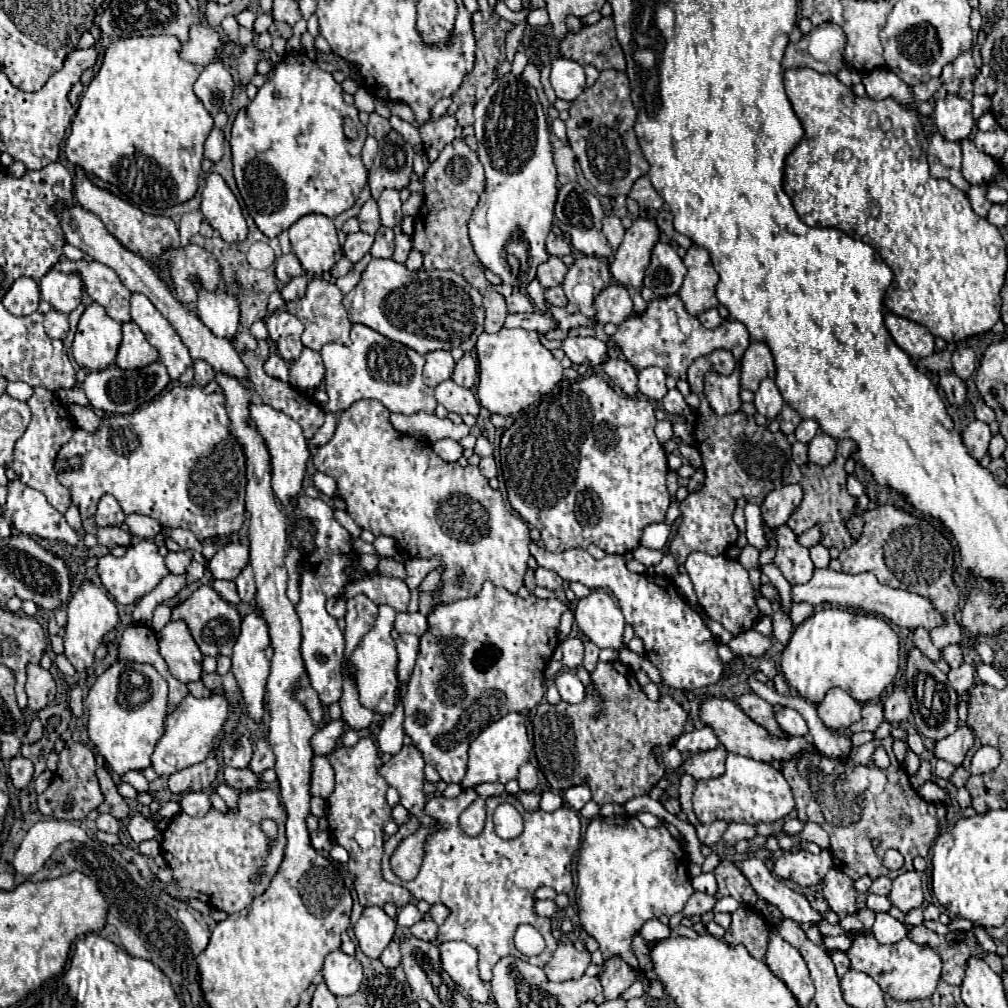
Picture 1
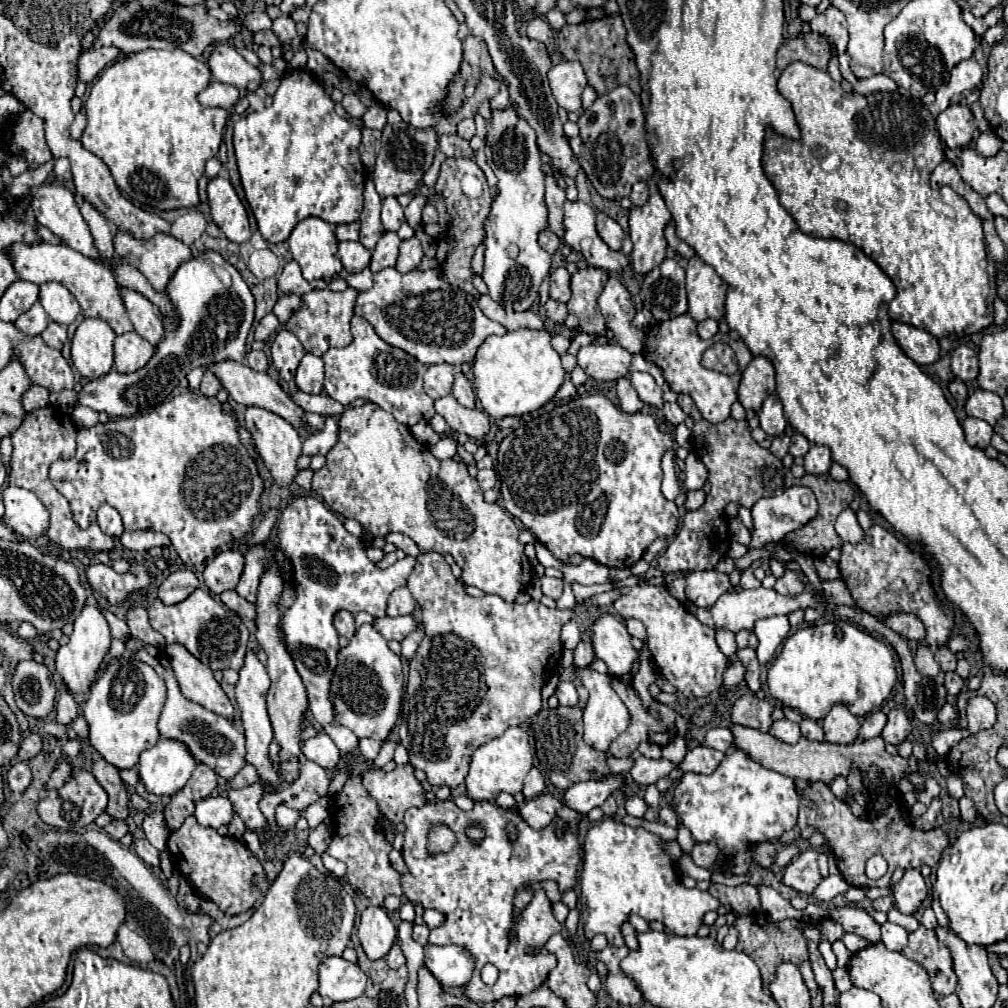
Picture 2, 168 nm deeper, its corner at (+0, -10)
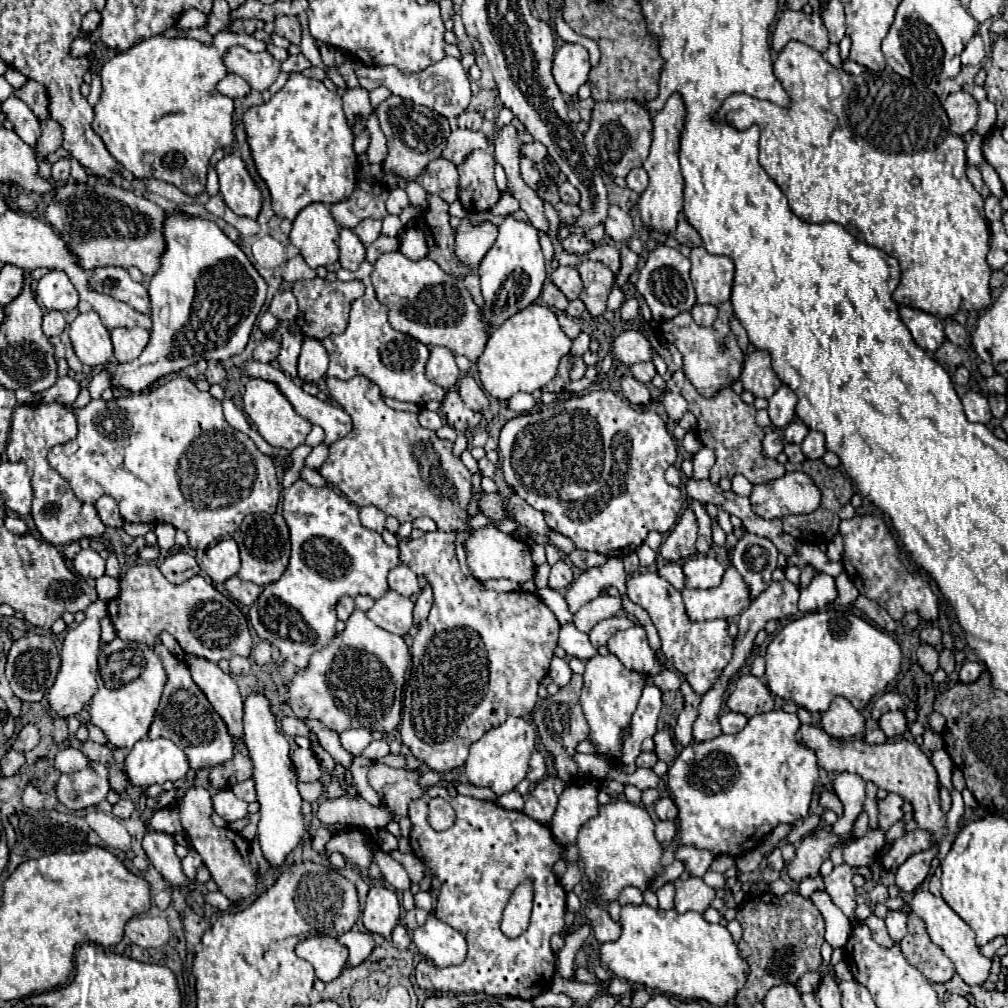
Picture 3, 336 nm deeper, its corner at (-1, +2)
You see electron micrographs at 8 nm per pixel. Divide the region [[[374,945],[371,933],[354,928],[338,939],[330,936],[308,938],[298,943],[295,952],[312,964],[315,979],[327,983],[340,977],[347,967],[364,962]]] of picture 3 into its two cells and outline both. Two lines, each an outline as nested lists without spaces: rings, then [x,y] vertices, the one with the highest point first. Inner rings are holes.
[[[356,928],[346,932],[343,936],[337,939],[344,947],[348,948],[348,963],[349,966],[357,966],[364,962],[368,955],[371,954],[375,945],[371,933],[357,931]]]
[[[314,936],[299,942],[295,949],[296,954],[312,964],[315,970],[315,979],[322,982],[332,982],[340,977],[347,969],[348,948],[344,947],[337,938],[330,936]]]

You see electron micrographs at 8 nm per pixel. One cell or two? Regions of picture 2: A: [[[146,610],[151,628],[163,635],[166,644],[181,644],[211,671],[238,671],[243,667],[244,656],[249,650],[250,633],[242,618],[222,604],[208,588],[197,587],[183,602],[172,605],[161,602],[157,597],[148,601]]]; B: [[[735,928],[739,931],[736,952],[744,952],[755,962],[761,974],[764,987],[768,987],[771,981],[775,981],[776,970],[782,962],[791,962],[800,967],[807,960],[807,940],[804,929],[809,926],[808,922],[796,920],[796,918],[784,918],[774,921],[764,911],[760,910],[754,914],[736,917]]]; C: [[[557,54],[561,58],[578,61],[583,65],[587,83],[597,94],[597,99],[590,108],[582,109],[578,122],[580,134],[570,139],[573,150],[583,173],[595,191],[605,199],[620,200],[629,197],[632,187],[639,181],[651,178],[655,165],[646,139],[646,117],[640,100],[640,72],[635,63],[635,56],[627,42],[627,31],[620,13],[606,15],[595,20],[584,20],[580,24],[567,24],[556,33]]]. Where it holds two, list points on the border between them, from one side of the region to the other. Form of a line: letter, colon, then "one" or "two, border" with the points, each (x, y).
A: one
B: one
C: two, border (639, 95), (626, 85), (620, 84), (598, 97)

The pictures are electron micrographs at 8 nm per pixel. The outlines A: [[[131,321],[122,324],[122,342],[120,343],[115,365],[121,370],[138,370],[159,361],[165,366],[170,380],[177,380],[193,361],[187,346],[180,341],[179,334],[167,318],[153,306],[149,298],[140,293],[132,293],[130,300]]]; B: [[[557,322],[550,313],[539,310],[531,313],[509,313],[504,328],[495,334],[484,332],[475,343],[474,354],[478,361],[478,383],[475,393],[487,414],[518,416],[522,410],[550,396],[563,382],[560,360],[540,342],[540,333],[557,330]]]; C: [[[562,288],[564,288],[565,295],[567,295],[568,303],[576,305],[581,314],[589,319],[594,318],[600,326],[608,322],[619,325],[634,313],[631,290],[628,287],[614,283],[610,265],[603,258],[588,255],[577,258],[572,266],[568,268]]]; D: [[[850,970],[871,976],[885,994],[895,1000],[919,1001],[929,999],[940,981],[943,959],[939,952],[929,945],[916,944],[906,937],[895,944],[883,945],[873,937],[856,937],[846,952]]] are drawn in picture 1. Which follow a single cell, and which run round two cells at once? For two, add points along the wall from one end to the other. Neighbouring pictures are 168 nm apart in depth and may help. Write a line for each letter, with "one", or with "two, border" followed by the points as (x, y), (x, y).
A: two, border (131, 321), (156, 350), (158, 360)
B: two, border (504, 327), (520, 327), (539, 333)
C: two, border (613, 283), (611, 282), (607, 285), (594, 298), (594, 317)
D: one

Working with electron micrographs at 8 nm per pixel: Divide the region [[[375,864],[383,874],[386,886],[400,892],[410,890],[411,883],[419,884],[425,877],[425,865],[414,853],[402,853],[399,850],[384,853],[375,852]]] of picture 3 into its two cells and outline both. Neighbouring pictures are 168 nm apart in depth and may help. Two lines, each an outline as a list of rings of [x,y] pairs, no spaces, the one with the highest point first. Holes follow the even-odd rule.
[[[381,850],[375,852],[375,864],[379,866],[383,874],[386,886],[390,886],[400,892],[410,890],[410,879],[403,866],[388,854]]]
[[[394,850],[388,854],[403,866],[408,873],[410,883],[419,884],[425,877],[423,872],[425,865],[414,853],[402,853],[399,850]]]

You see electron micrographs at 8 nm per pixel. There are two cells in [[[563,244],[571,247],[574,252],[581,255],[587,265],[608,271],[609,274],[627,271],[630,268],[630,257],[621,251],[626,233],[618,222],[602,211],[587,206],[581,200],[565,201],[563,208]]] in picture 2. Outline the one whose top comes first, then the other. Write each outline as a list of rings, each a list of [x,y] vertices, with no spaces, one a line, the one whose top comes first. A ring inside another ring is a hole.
[[[581,200],[565,201],[563,208],[563,244],[581,255],[587,265],[608,271],[609,274],[627,271],[630,257],[623,251],[611,250],[599,237],[596,229],[596,209]]]
[[[596,209],[596,229],[599,237],[611,250],[621,251],[626,233],[615,219]]]

